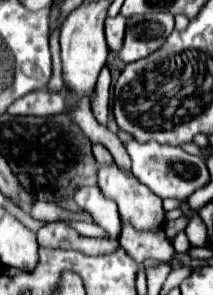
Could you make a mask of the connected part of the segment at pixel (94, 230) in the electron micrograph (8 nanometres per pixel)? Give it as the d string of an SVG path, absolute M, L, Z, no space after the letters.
M85 221L71 222L69 225L80 235L86 237L108 237L105 230L100 226Z

